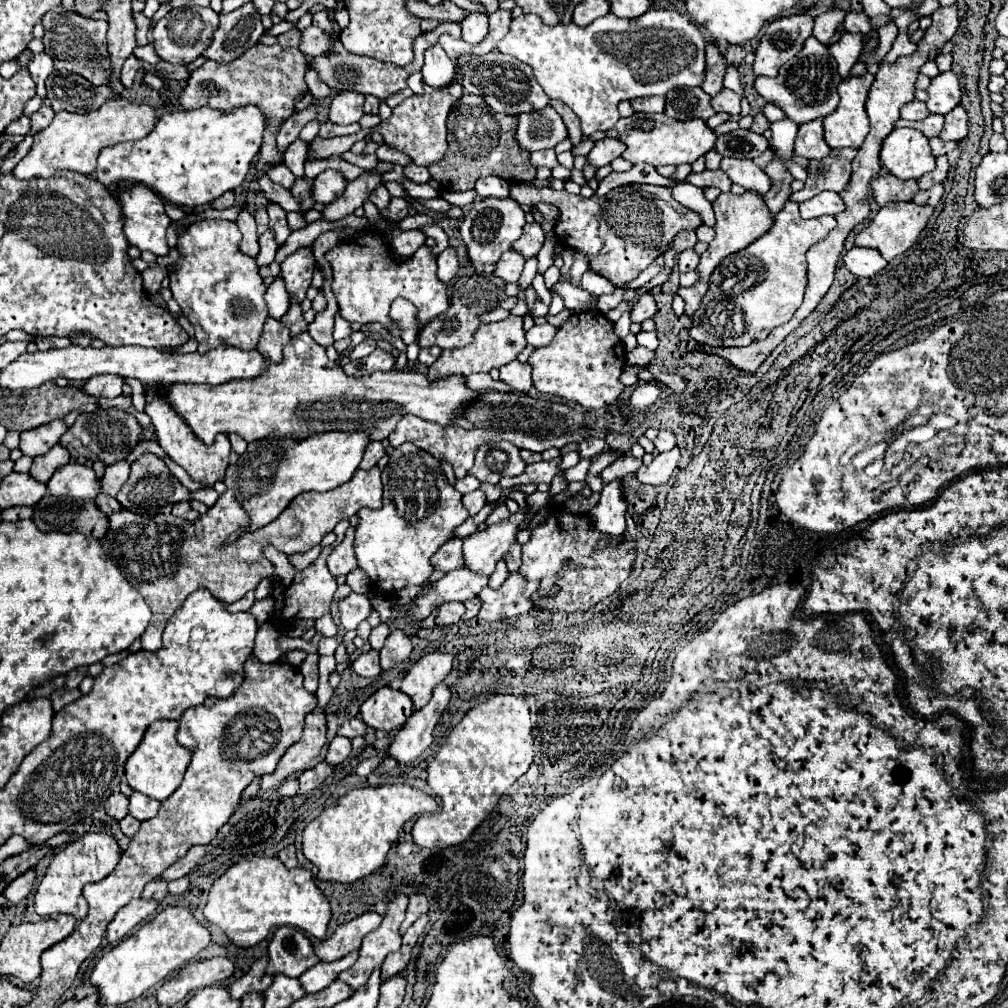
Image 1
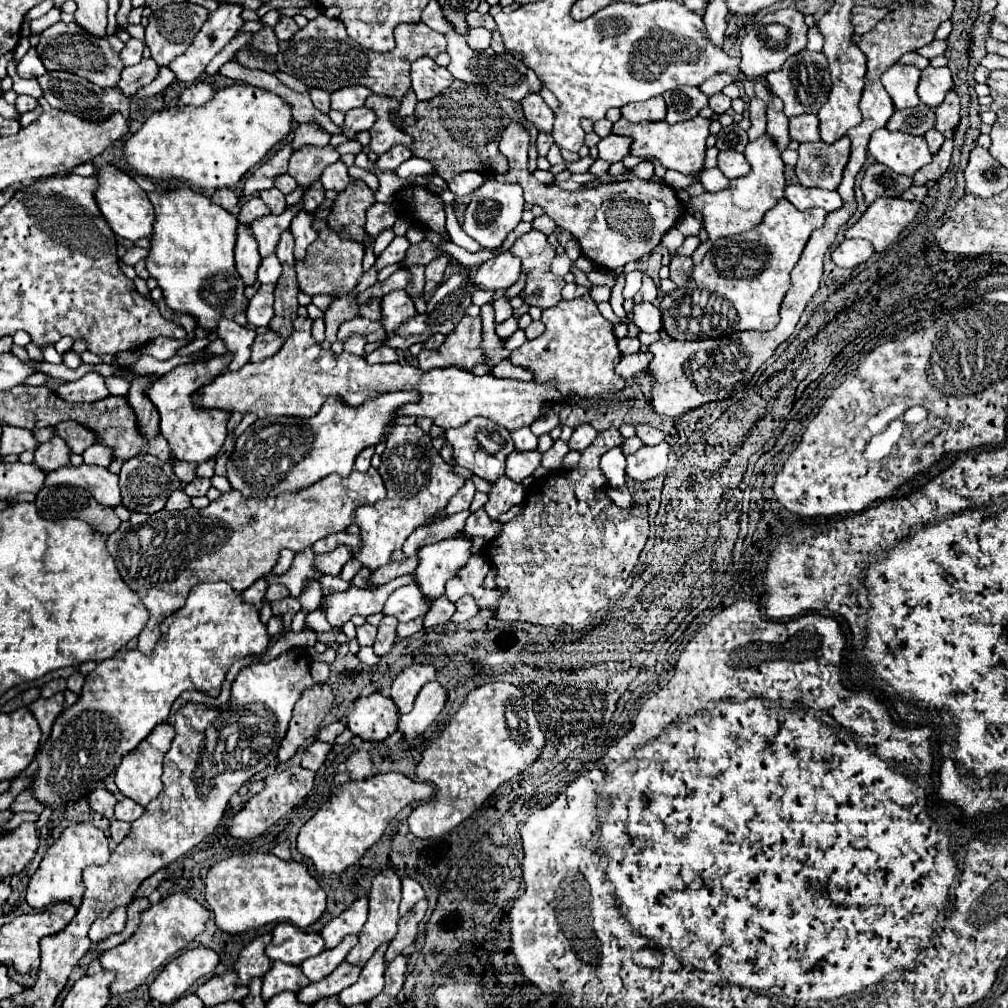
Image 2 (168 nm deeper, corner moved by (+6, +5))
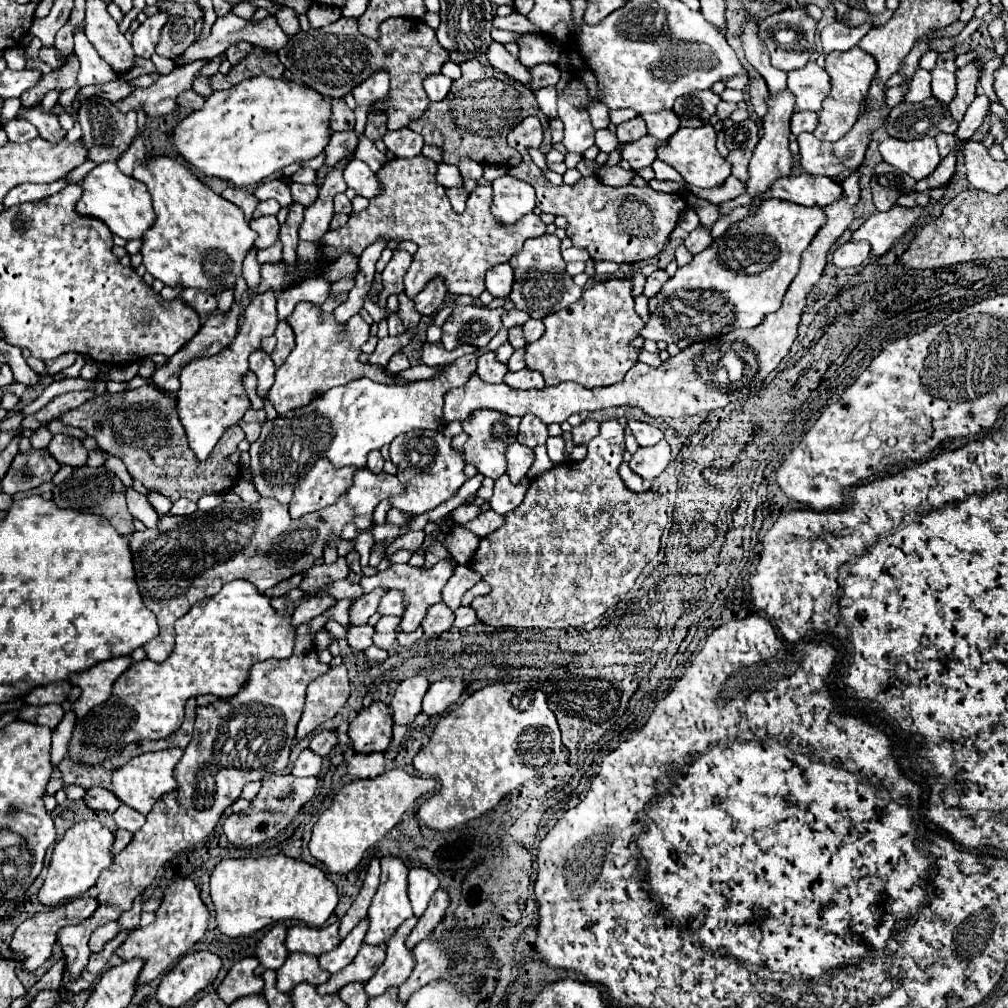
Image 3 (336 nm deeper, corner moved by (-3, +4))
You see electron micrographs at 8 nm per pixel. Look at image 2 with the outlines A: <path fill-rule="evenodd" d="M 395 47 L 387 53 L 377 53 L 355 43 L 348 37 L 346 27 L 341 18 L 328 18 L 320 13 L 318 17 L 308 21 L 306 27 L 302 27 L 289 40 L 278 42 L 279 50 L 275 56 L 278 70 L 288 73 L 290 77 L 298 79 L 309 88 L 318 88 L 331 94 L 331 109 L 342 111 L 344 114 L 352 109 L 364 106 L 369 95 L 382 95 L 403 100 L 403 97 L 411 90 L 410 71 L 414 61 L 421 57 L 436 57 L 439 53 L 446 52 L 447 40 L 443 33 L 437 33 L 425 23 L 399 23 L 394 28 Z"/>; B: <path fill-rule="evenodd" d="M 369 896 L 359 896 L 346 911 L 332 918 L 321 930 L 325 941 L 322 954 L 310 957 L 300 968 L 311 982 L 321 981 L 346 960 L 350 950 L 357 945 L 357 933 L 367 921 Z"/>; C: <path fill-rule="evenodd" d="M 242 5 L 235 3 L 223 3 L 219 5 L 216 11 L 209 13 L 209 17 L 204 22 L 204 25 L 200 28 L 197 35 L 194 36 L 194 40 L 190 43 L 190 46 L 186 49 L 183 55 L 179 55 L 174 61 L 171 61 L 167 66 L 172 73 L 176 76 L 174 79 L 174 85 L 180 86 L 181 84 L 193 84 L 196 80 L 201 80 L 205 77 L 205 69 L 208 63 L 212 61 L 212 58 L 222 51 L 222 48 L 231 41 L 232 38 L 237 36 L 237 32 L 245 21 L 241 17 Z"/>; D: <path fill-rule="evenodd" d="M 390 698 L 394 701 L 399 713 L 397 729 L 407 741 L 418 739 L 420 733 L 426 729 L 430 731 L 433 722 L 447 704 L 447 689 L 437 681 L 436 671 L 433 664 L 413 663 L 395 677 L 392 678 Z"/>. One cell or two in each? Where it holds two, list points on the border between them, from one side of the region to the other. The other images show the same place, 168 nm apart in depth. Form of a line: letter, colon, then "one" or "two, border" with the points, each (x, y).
A: two, border (330, 93), (338, 88), (353, 84), (362, 84), (373, 93)
B: two, border (356, 934), (347, 934), (335, 946), (325, 949)
C: one
D: two, border (436, 680), (429, 680), (415, 696), (411, 709), (399, 716)

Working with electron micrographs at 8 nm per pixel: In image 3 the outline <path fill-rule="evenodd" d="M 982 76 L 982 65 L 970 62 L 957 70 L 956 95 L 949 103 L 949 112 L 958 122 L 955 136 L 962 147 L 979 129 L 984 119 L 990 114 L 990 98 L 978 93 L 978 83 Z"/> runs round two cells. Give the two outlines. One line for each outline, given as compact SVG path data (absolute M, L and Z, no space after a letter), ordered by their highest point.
M970 62L957 70L956 95L949 103L949 112L956 122L961 122L971 102L978 94L978 83L982 76L982 65Z
M978 93L975 100L969 105L963 120L958 122L958 128L954 133L959 138L959 147L972 138L984 119L990 114L990 98L987 97L985 94Z

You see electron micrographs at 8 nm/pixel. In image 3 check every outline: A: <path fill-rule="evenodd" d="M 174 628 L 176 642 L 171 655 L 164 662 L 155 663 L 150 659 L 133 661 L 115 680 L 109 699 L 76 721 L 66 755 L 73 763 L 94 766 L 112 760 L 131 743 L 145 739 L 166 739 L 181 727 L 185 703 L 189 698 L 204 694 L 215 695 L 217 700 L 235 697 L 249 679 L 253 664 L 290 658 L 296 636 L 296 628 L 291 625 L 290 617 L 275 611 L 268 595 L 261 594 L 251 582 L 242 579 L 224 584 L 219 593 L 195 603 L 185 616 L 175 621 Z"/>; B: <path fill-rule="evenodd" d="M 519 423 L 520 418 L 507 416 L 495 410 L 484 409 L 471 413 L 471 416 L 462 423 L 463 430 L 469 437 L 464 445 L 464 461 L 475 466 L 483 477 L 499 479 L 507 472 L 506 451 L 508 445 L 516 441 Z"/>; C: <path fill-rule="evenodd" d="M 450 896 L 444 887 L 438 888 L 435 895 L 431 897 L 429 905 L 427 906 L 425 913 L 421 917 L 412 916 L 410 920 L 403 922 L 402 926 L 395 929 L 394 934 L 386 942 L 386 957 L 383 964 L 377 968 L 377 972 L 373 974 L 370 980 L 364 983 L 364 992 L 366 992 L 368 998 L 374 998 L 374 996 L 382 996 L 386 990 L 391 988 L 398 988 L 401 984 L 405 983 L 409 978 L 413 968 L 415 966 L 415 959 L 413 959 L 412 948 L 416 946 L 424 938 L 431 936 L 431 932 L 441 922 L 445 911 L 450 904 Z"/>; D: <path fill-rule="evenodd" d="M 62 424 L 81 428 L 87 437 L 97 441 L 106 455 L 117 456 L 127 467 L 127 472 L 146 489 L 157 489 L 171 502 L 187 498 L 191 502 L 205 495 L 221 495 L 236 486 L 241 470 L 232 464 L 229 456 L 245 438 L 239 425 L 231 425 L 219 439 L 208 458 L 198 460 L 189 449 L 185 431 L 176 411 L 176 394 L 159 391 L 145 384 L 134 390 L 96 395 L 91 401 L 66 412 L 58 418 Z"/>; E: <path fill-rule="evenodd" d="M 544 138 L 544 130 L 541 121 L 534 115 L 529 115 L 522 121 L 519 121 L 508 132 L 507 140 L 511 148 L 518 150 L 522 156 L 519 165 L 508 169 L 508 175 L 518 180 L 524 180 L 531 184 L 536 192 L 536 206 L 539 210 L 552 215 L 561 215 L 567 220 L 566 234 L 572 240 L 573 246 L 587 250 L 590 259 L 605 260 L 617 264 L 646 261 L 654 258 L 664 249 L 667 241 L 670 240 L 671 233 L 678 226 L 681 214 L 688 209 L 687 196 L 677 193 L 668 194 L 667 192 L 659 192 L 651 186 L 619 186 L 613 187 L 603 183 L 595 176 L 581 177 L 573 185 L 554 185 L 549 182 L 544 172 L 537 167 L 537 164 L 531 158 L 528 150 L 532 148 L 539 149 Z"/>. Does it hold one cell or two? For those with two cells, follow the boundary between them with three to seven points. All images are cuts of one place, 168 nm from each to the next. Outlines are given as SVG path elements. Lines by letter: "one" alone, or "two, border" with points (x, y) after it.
A: one
B: one
C: two, border (418, 917), (405, 938), (405, 946), (411, 949)
D: one
E: one

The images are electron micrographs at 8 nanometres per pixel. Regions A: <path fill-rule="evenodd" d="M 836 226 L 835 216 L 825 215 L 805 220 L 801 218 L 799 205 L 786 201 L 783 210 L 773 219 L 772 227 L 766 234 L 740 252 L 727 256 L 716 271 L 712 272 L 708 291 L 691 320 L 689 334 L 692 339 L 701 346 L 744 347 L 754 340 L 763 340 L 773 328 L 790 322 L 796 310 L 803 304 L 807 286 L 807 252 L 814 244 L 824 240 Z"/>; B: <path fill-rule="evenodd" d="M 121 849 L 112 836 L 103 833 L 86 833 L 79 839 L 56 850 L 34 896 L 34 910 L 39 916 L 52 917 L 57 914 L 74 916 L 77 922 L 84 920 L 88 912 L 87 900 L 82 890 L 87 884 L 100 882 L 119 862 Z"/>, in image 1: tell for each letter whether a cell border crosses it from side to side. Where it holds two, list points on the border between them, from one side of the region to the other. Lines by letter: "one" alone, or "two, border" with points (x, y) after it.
A: one
B: one

